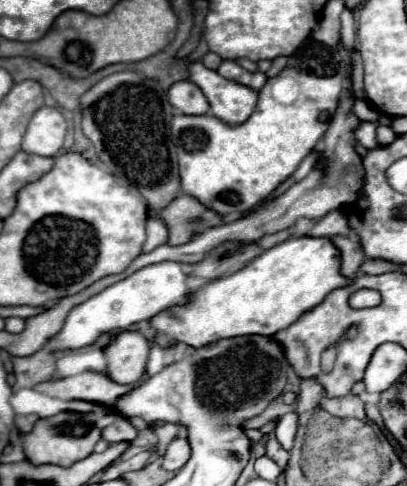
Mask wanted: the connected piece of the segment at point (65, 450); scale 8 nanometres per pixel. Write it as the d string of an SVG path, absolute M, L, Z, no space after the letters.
M59 413L49 419L37 419L29 433L19 433L17 437L23 445L27 461L31 461L33 465L53 463L65 467L73 465L73 461L81 461L87 455L91 455L93 447L101 439L101 431L83 413Z

